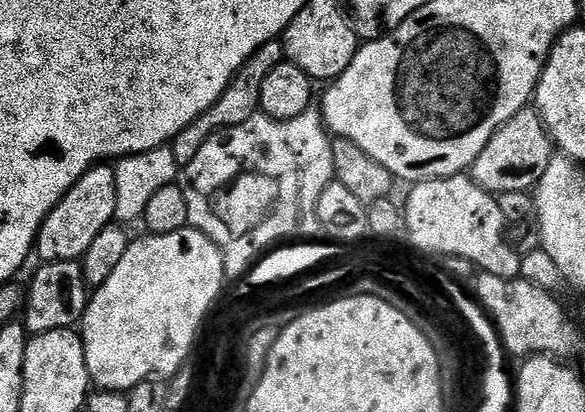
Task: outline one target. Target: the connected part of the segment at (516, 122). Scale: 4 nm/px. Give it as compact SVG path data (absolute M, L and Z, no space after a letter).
M532 106L524 107L511 121L507 121L487 141L483 153L471 168L473 178L485 191L500 197L507 193L532 192L547 173L547 165L555 158L555 144L541 115Z

